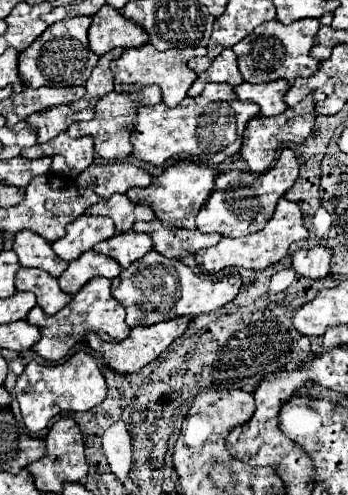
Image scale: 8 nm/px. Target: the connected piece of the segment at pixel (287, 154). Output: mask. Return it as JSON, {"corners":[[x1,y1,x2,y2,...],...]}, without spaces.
{"corners":[[282,149,278,161,266,173,262,173,254,179,248,179,244,183,240,183,240,181,230,183,222,191,212,191,210,199,202,205,200,213,196,215,196,227,204,233,216,231,224,237,244,237,244,235,256,233,268,223,278,199,294,185,296,179,298,179,298,161,296,161,292,149]]}

